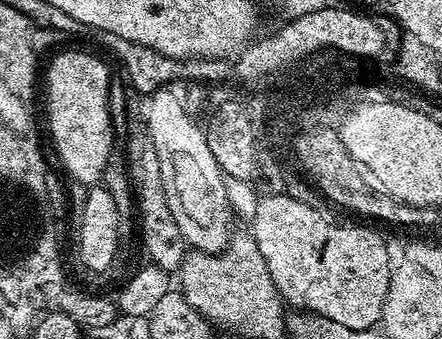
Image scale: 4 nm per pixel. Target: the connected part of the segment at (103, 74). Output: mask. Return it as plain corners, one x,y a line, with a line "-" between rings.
60,52
48,64
48,132
56,147
60,164
83,186
96,186
104,179
104,171
112,152
112,108
108,105
108,91
112,80
108,68
96,56
88,52

